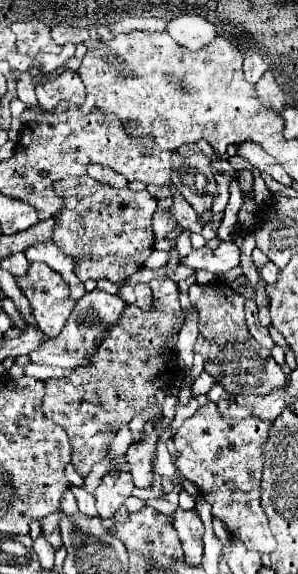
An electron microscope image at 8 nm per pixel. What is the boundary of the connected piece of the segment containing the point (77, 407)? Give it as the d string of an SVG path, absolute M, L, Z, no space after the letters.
M152 279L152 313L126 305L120 315L120 325L104 337L100 349L92 353L92 365L74 369L70 377L44 381L44 413L60 425L72 445L72 463L82 477L90 467L106 455L106 447L124 421L142 413L148 403L154 403L154 417L162 413L156 405L156 391L170 387L176 377L176 361L168 351L162 353L164 339L174 327L184 323L184 313L178 303L178 287L170 279Z

